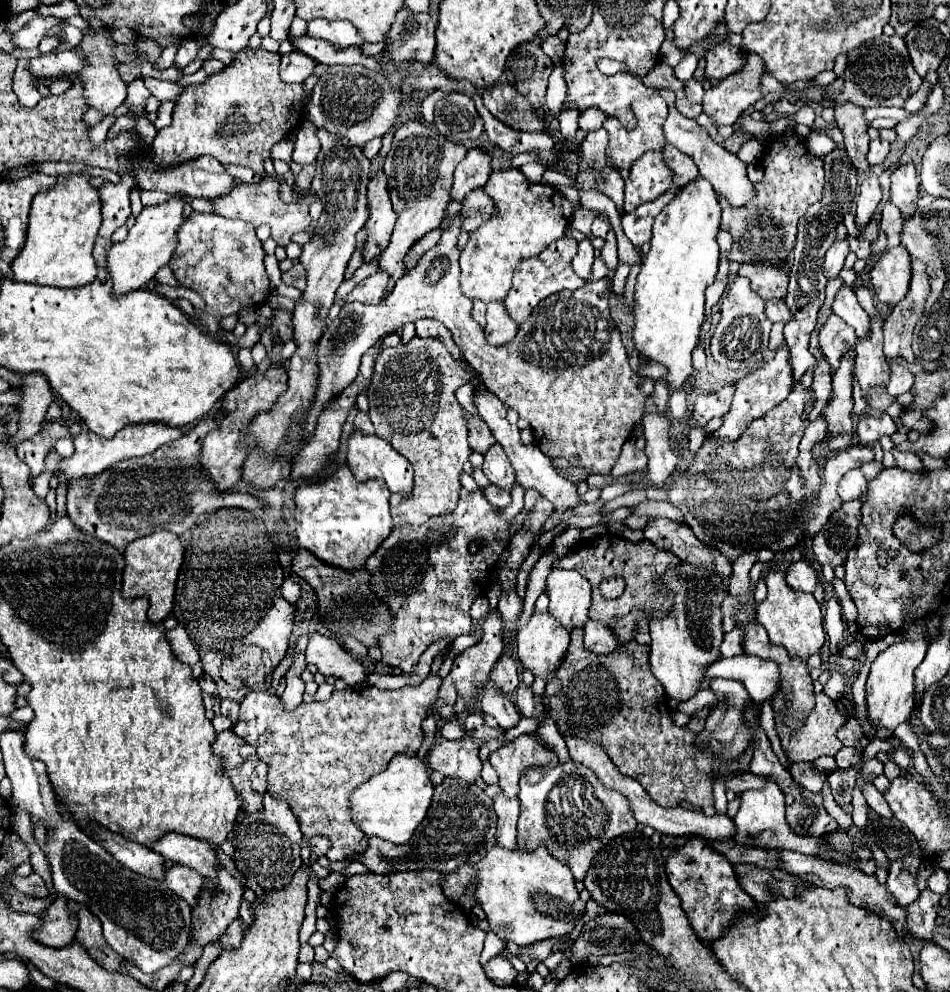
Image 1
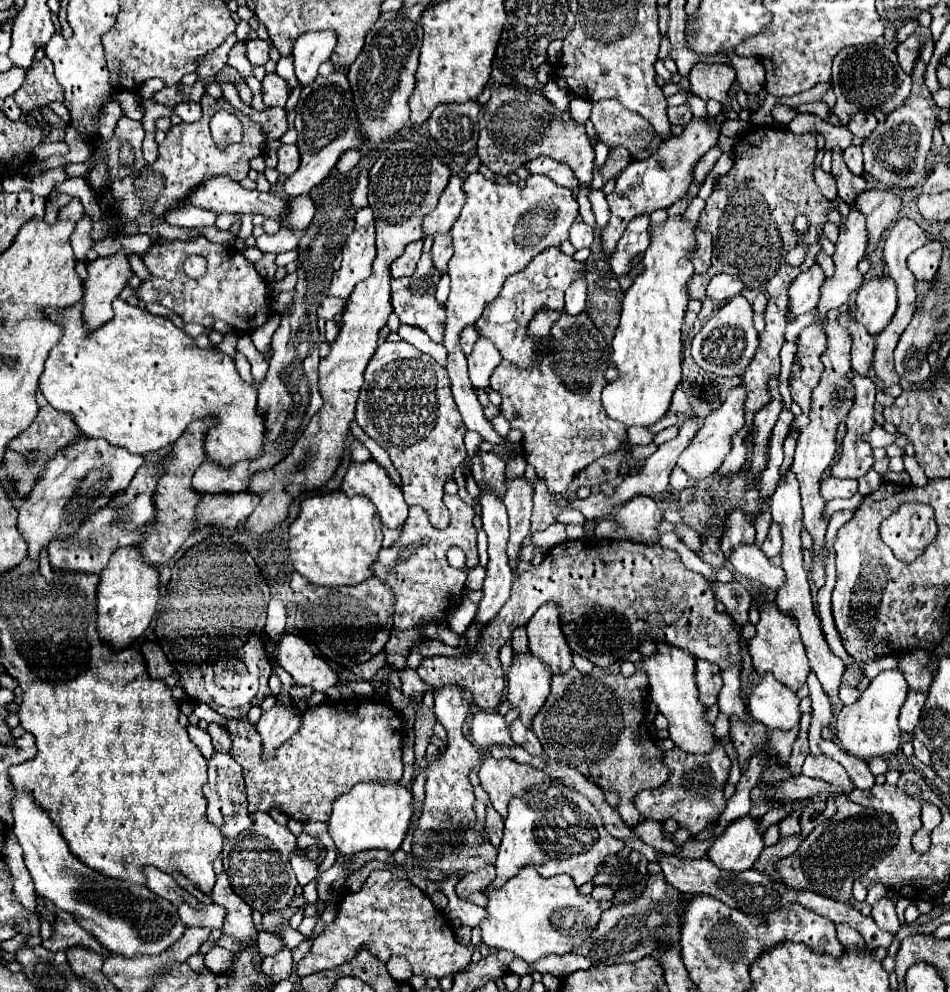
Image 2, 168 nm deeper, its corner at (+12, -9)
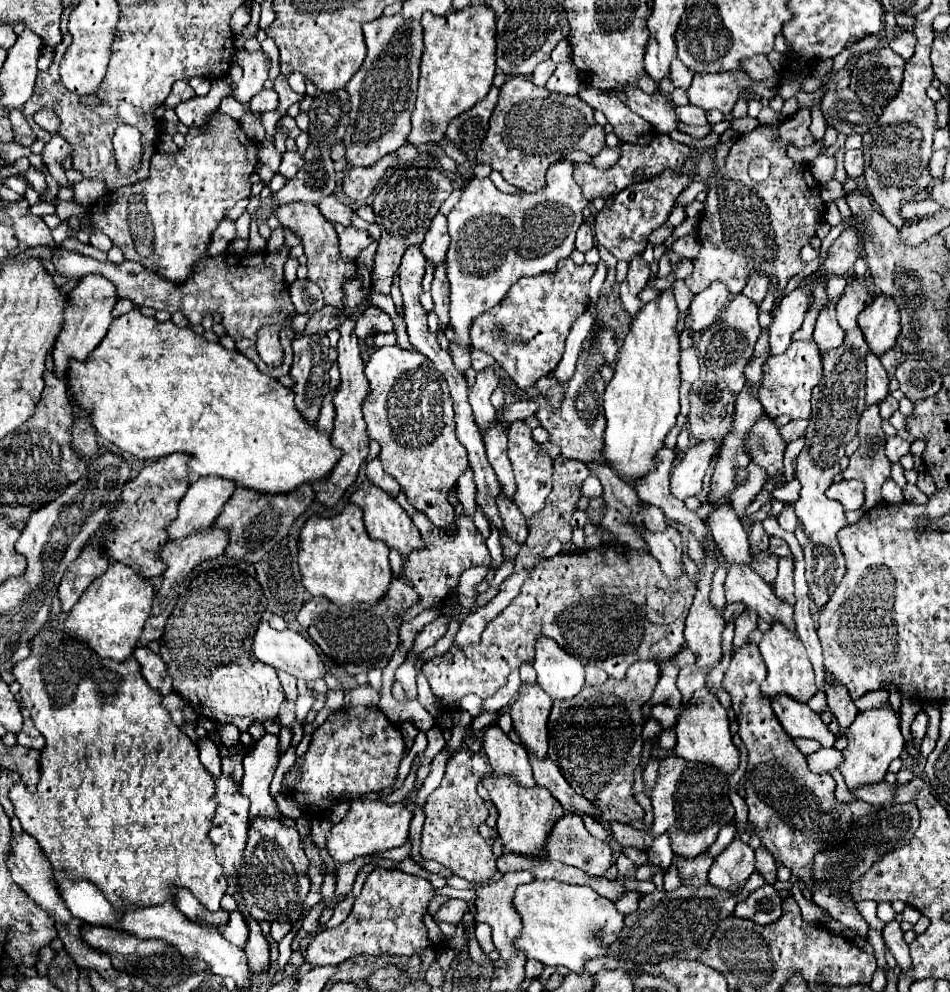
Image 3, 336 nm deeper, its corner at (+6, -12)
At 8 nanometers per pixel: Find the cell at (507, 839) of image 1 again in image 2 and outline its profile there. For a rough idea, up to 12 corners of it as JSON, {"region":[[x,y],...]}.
{"region":[[494,865],[468,873],[456,885],[456,895],[466,899],[484,891],[496,875]]}

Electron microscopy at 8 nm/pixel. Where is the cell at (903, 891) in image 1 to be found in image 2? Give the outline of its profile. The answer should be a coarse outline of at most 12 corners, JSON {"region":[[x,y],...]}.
{"region":[[884,897],[872,909],[872,919],[892,935],[900,929],[894,903]]}

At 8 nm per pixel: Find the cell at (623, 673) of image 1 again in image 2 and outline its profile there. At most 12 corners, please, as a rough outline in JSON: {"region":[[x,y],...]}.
{"region":[[644,655],[554,675],[532,721],[548,757],[620,797],[664,785]]}

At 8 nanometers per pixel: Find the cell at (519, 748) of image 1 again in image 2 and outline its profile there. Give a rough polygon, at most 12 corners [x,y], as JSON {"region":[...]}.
{"region":[[486,757],[478,777],[506,819],[508,801],[544,793],[550,777],[532,765]]}

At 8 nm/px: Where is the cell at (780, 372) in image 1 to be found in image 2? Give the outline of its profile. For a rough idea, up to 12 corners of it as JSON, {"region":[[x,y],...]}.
{"region":[[744,389],[728,391],[678,457],[692,481],[712,475],[744,425]]}

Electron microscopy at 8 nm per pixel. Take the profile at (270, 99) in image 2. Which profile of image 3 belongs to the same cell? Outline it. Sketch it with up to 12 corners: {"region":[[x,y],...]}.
{"region":[[262,90],[250,100],[252,112],[278,108],[278,94]]}

